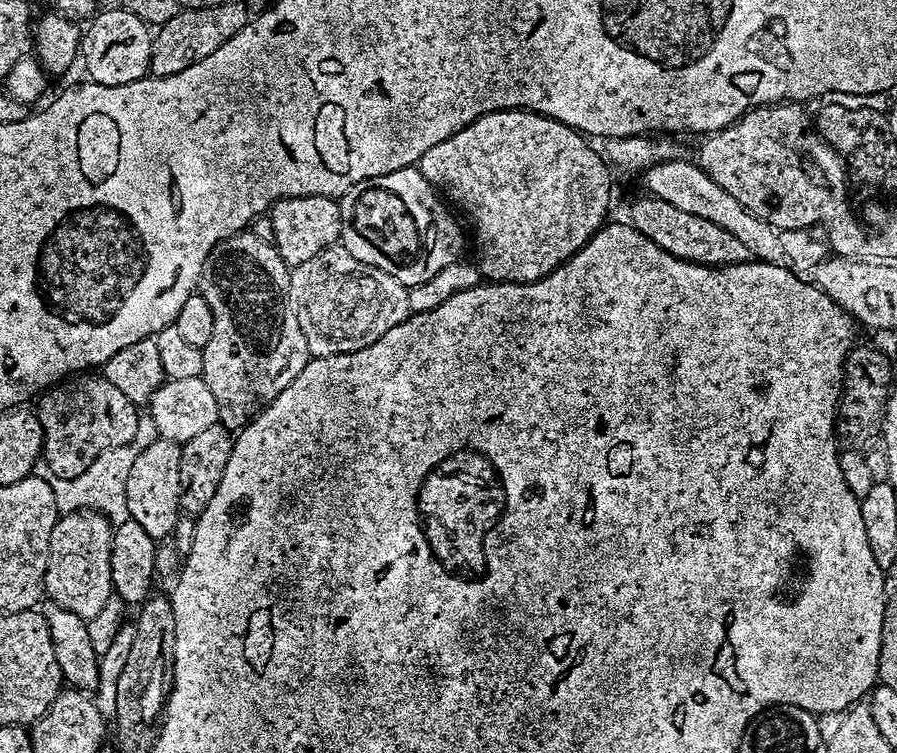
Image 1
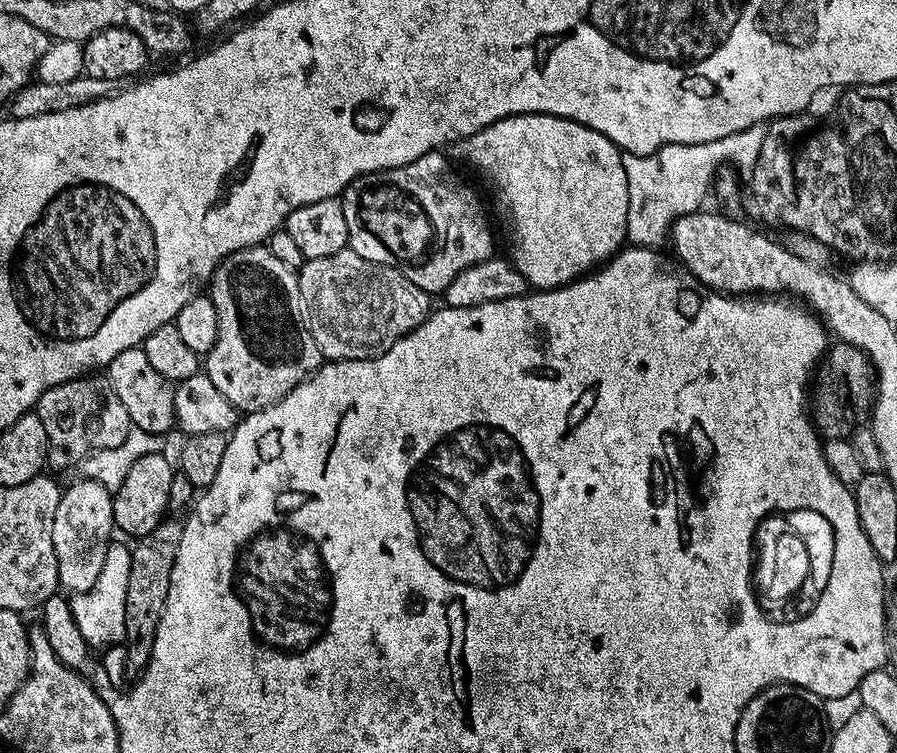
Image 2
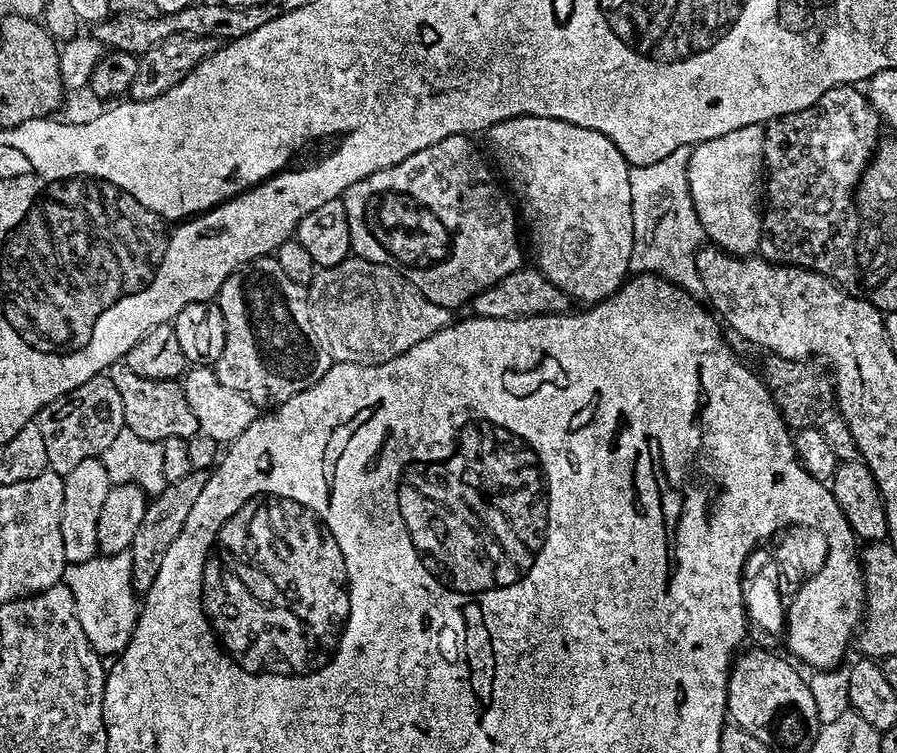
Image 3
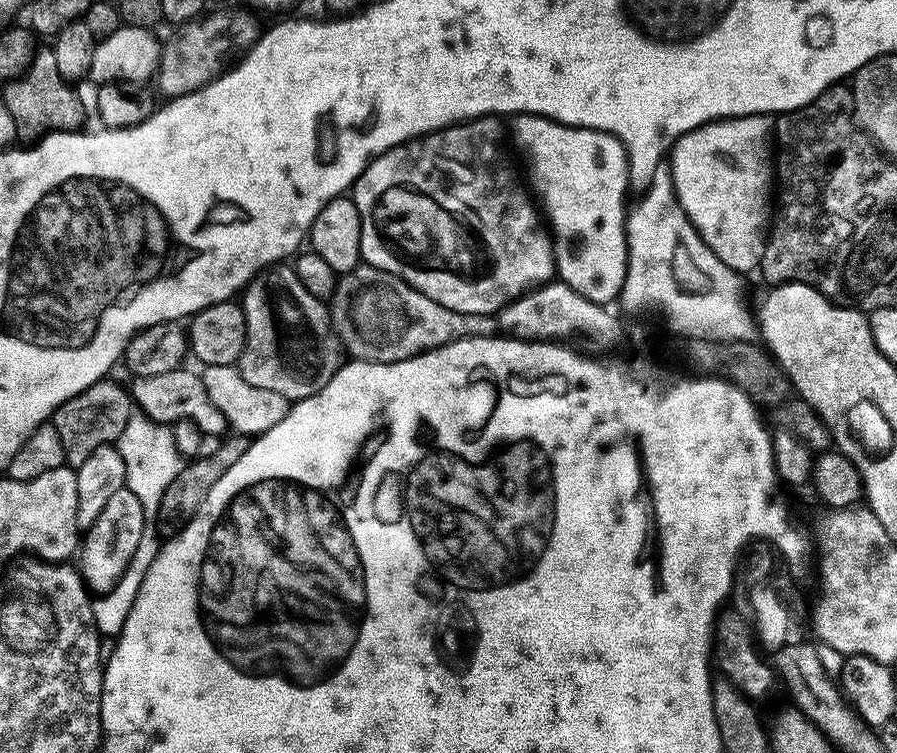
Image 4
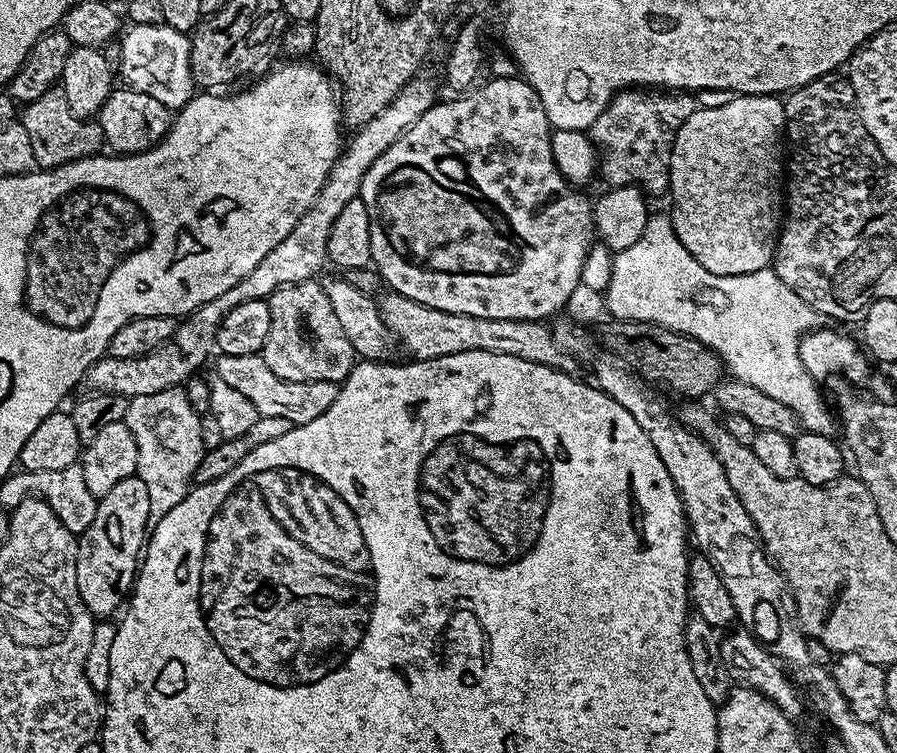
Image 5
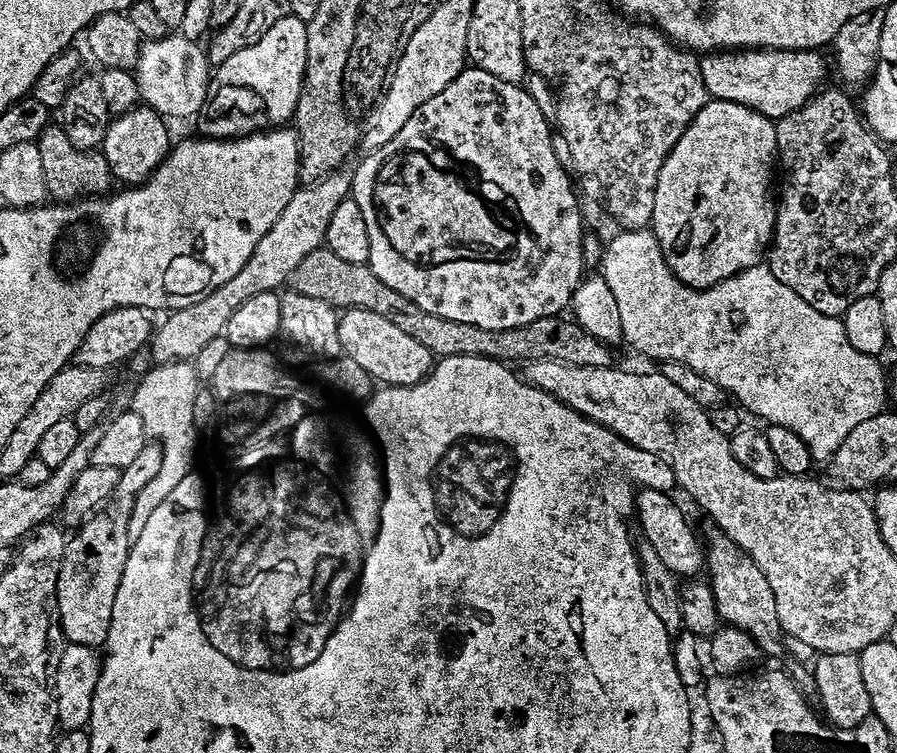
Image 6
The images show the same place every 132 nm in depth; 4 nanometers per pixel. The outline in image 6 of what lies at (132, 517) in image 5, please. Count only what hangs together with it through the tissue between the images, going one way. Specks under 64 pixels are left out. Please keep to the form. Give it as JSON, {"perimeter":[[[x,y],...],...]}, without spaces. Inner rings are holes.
{"perimeter":[[[145,442],[142,446],[142,454],[138,454],[138,458],[134,458],[134,462],[126,469],[123,469],[120,474],[120,481],[116,487],[116,491],[112,493],[106,507],[99,513],[100,520],[88,520],[80,528],[80,533],[76,537],[69,539],[66,544],[66,551],[64,554],[64,564],[60,567],[60,625],[64,627],[64,635],[71,643],[74,644],[85,644],[88,648],[96,648],[97,646],[103,645],[105,641],[109,639],[110,633],[114,628],[114,617],[118,612],[118,601],[121,599],[120,584],[123,582],[123,574],[127,570],[128,562],[128,549],[130,547],[130,536],[128,540],[128,519],[132,516],[132,511],[136,508],[136,495],[139,497],[143,493],[144,488],[150,482],[154,482],[154,478],[158,474],[158,470],[162,470],[162,452],[163,449],[160,445],[155,442]]]}

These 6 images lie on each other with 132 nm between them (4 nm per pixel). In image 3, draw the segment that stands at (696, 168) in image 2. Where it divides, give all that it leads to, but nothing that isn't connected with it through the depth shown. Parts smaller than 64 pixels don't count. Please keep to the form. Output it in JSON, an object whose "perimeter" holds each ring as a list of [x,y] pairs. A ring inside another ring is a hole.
{"perimeter":[[[679,148],[674,154],[666,154],[662,162],[629,167],[634,222],[630,269],[636,274],[662,276],[685,290],[696,290],[701,287],[700,277],[696,274],[696,253],[700,251],[705,235],[690,198],[688,153],[688,148]]]}

